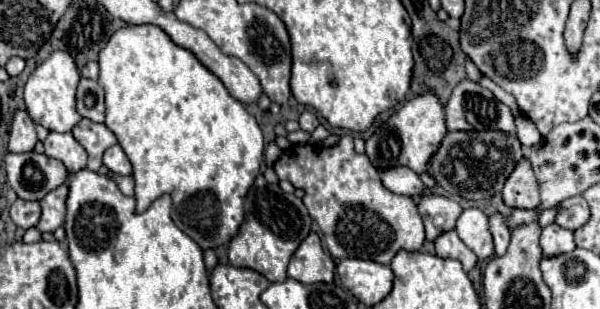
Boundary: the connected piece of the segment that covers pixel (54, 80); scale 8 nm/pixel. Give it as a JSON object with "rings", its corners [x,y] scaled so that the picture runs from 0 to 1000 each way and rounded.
{"rings":[[[90,165],[73,204],[67,204],[47,249],[40,275],[40,327],[47,372],[83,424],[120,424],[120,411],[137,385],[127,359],[127,282],[133,236],[123,184],[113,165]]]}

